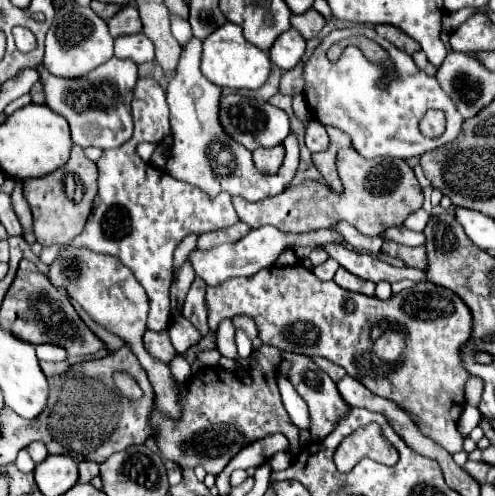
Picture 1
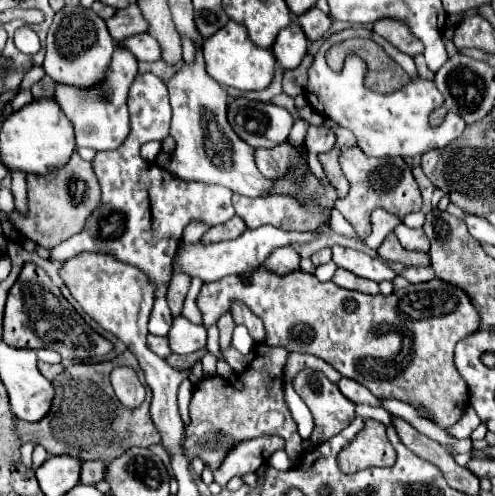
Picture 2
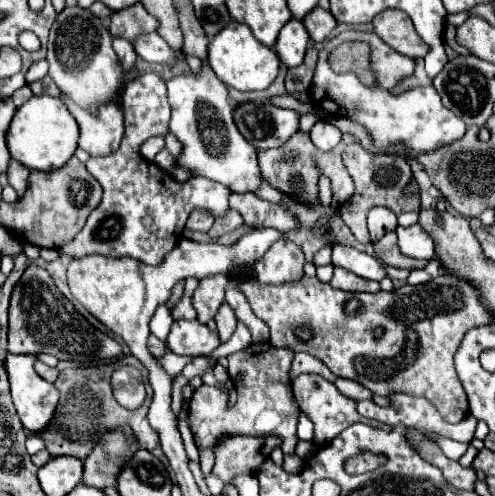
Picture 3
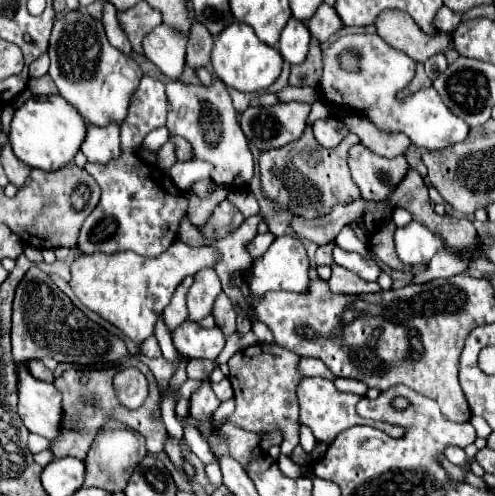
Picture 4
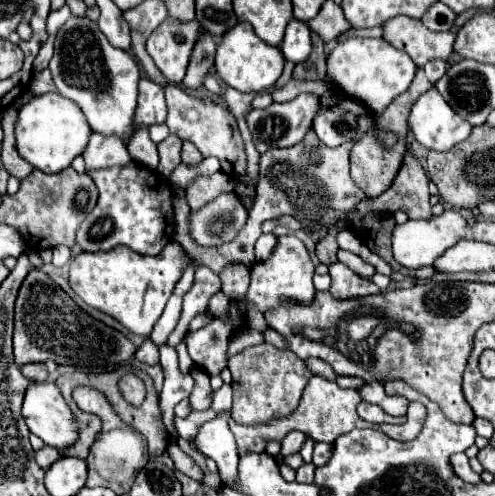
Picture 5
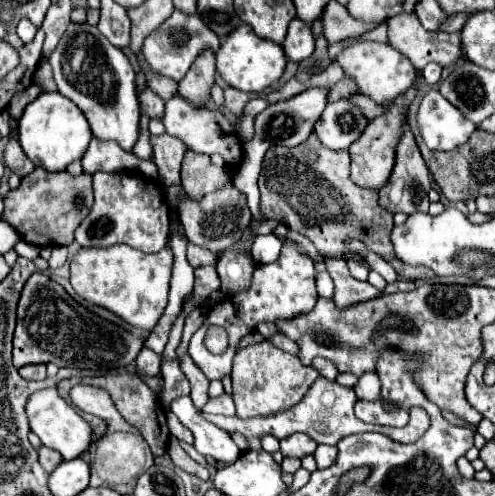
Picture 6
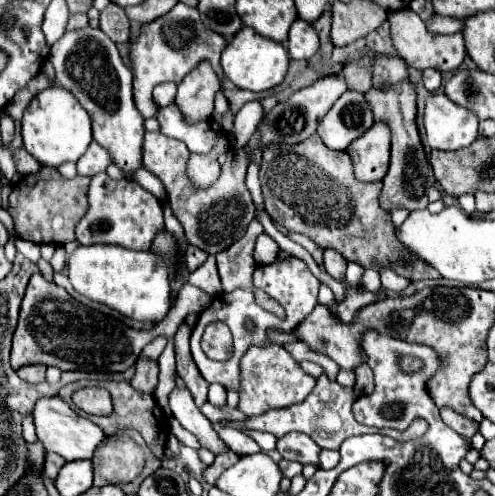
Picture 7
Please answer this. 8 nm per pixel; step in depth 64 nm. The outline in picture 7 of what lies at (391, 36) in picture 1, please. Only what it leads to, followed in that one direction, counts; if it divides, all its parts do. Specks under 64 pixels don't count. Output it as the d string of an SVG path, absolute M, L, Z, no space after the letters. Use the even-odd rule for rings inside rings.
M410 8L404 10L394 10L388 14L388 22L392 28L392 42L398 50L398 54L406 60L408 66L416 70L426 70L426 68L436 68L438 72L454 72L466 58L466 46L464 46L464 36L462 32L456 34L430 34L422 22L422 18L412 12Z

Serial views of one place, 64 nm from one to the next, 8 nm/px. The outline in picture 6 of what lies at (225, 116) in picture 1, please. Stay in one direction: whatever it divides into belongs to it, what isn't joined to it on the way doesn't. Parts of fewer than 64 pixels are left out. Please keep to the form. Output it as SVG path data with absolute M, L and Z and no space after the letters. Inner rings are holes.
M308 88L284 102L276 102L276 104L268 106L262 114L256 116L256 122L254 122L256 132L254 132L254 138L248 144L244 144L242 166L240 166L238 178L234 182L236 188L242 188L242 192L246 192L248 206L250 206L250 212L254 218L264 222L264 216L260 214L260 204L258 204L258 174L260 174L262 158L264 158L266 150L276 144L278 146L296 146L296 144L304 142L312 134L316 120L324 112L324 108L328 104L328 94L330 94L328 88Z

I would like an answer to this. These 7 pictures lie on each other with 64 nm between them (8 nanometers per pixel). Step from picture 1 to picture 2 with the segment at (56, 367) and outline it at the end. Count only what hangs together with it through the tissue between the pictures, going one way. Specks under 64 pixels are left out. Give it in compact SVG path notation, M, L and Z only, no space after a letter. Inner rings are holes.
M38 362L38 370L40 370L40 374L44 374L52 382L64 368L62 368L62 364L44 364L44 362Z

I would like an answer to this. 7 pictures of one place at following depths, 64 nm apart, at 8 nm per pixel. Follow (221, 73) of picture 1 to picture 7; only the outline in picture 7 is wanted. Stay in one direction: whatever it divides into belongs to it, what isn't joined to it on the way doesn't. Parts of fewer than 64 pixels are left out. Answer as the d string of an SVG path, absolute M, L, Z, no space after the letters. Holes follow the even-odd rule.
M244 26L224 48L222 52L222 68L224 74L228 76L228 80L232 80L238 88L242 90L250 90L250 92L264 92L270 90L278 84L282 84L286 70L288 70L288 50L284 50L284 46L276 40L258 36L252 28Z

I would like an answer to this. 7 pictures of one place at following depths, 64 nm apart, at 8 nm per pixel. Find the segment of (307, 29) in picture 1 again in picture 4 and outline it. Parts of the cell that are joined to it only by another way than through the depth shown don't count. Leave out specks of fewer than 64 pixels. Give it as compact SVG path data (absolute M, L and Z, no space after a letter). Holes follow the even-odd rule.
M322 4L318 8L318 12L308 20L308 30L314 38L318 38L320 42L326 42L330 40L332 34L336 34L340 28L342 28L342 20L340 16L336 14L336 8L334 6L328 6L328 4Z

